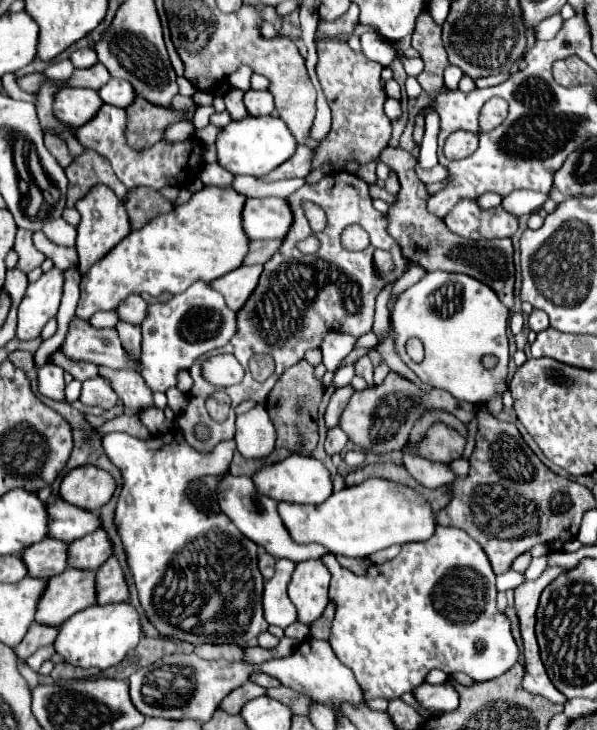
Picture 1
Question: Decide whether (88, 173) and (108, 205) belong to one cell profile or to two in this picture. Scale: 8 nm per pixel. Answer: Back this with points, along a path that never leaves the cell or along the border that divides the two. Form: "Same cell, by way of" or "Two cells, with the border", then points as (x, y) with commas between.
Two cells, with the border (76, 208), (76, 204), (81, 199), (84, 199), (85, 195), (97, 185), (110, 187), (122, 201), (122, 204), (124, 204)

